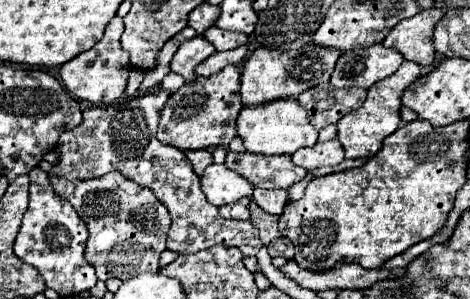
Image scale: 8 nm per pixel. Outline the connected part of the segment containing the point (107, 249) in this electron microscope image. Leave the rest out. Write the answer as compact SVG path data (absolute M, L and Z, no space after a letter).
M109 172L93 180L65 180L63 176L49 176L49 180L57 196L69 200L85 220L89 228L85 260L95 266L99 280L129 280L143 272L159 272L159 256L165 250L171 216L151 188L133 184L121 172Z

